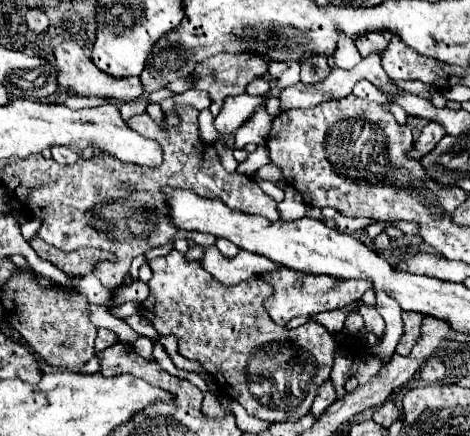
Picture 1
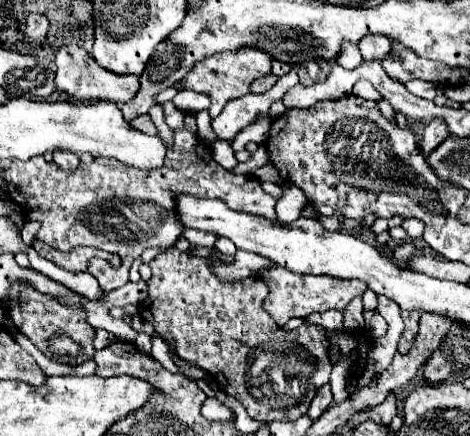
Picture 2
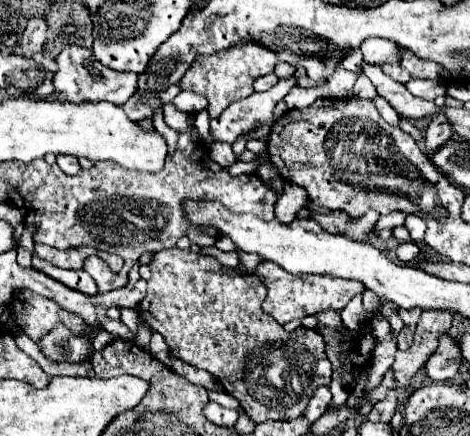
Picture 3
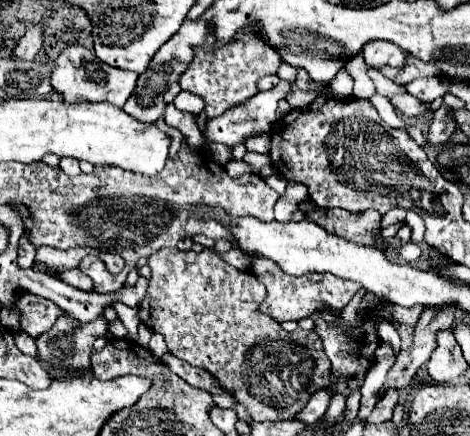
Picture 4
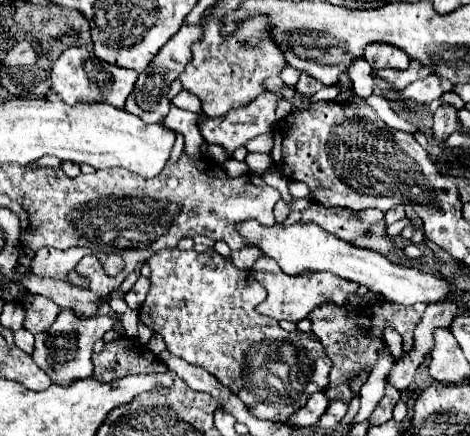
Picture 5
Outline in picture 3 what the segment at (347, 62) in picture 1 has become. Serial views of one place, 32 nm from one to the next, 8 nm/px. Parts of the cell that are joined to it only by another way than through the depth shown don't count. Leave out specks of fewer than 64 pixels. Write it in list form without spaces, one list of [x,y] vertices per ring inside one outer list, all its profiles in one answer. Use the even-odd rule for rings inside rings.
[[[356,48],[356,52],[348,52],[348,56],[344,56],[344,60],[340,62],[340,66],[350,70],[350,72],[360,72],[362,64],[364,64],[364,60],[362,60],[358,48]]]

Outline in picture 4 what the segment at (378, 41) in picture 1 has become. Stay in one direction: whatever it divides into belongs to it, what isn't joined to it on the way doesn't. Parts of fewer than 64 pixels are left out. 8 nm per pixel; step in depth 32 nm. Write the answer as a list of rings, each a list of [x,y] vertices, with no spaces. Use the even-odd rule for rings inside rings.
[[[370,40],[370,44],[364,44],[364,62],[374,68],[382,66],[404,66],[404,52],[396,48],[396,44],[388,44],[388,40]]]

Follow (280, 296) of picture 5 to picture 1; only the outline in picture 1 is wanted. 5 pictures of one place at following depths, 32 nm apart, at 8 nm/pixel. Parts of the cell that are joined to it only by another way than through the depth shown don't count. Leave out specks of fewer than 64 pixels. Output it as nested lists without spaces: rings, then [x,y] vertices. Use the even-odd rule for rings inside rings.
[[[280,268],[276,272],[266,272],[262,278],[274,286],[274,294],[264,302],[270,318],[278,326],[286,326],[296,316],[312,316],[326,310],[344,308],[346,304],[360,300],[366,290],[372,290],[368,280],[332,280],[332,276],[308,276],[306,272],[292,272],[290,268]]]

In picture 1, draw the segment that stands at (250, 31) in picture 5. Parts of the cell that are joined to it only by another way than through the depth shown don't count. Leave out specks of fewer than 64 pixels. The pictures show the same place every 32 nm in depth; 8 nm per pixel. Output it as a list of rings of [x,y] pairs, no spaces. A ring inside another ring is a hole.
[[[244,52],[244,54],[216,54],[214,58],[206,60],[204,64],[198,64],[196,70],[192,72],[196,76],[196,88],[198,90],[206,90],[212,98],[212,114],[218,116],[222,104],[224,104],[224,98],[226,96],[238,96],[238,94],[244,94],[244,88],[250,80],[254,80],[258,74],[266,72],[266,60],[258,54],[252,54],[252,52]]]

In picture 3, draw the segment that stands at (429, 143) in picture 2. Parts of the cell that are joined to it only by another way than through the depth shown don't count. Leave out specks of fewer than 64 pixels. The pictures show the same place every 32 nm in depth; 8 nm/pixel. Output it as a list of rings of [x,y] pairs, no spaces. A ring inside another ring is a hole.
[[[436,116],[436,118],[432,118],[432,122],[426,128],[424,148],[426,150],[436,150],[442,144],[446,144],[450,138],[452,138],[452,128],[450,128],[448,120],[444,116]]]

